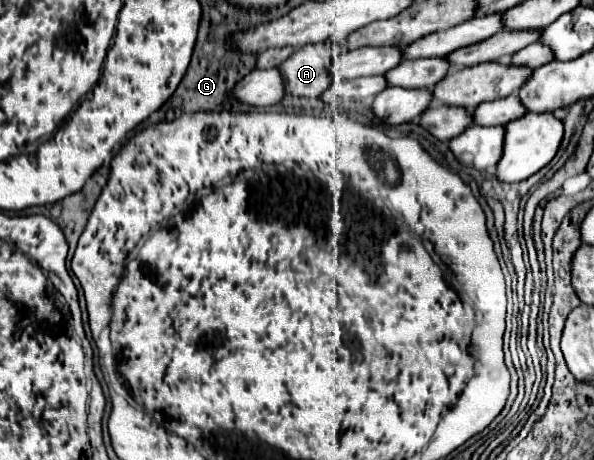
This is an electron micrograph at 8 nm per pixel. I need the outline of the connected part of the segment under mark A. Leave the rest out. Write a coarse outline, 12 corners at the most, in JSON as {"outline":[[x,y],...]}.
{"outline":[[327,42],[307,44],[279,66],[289,96],[321,96],[339,56]]}

